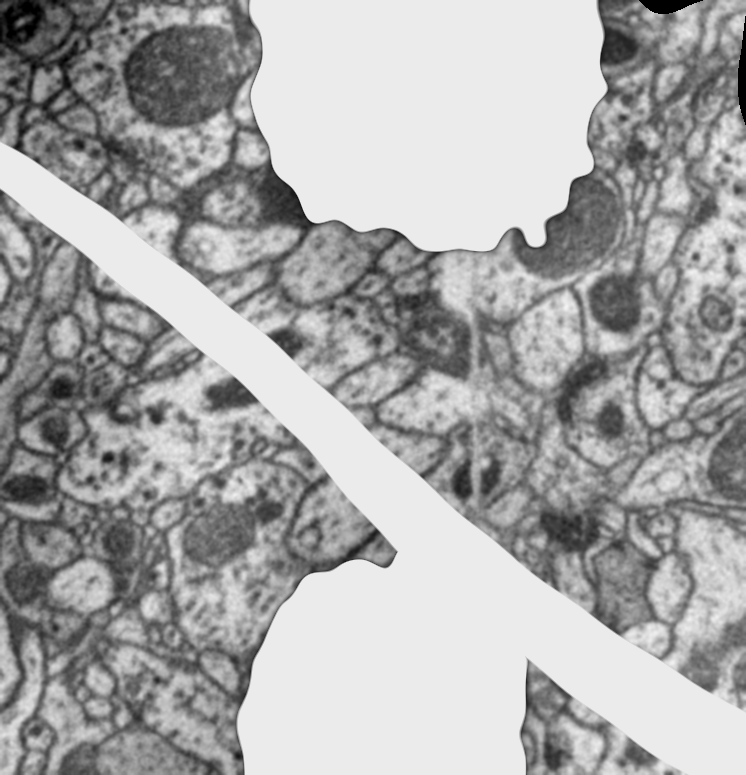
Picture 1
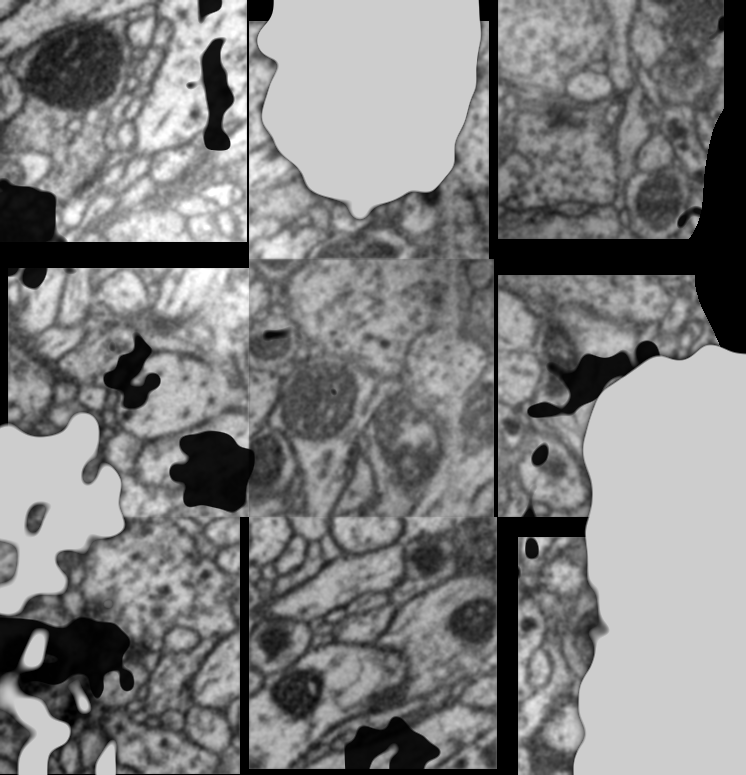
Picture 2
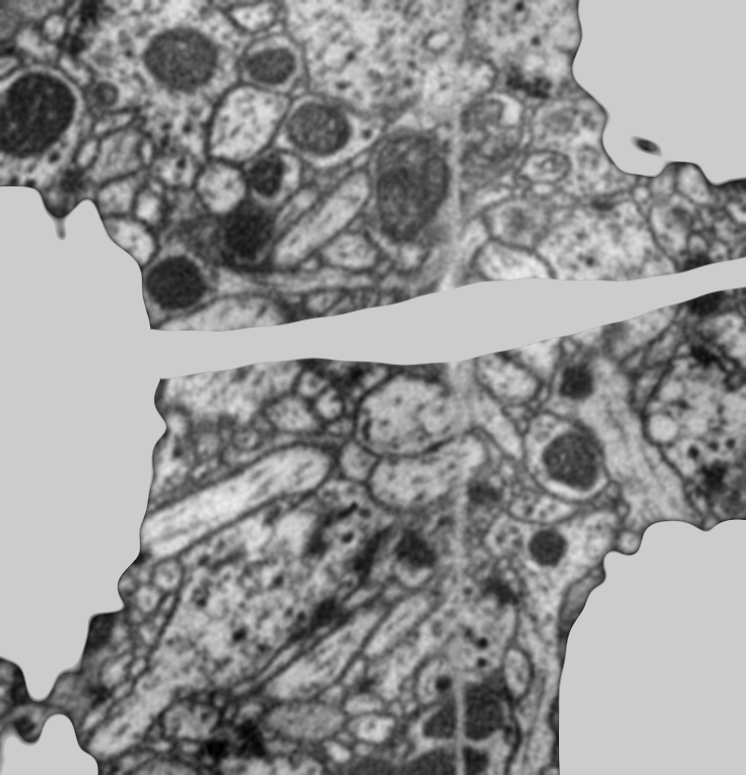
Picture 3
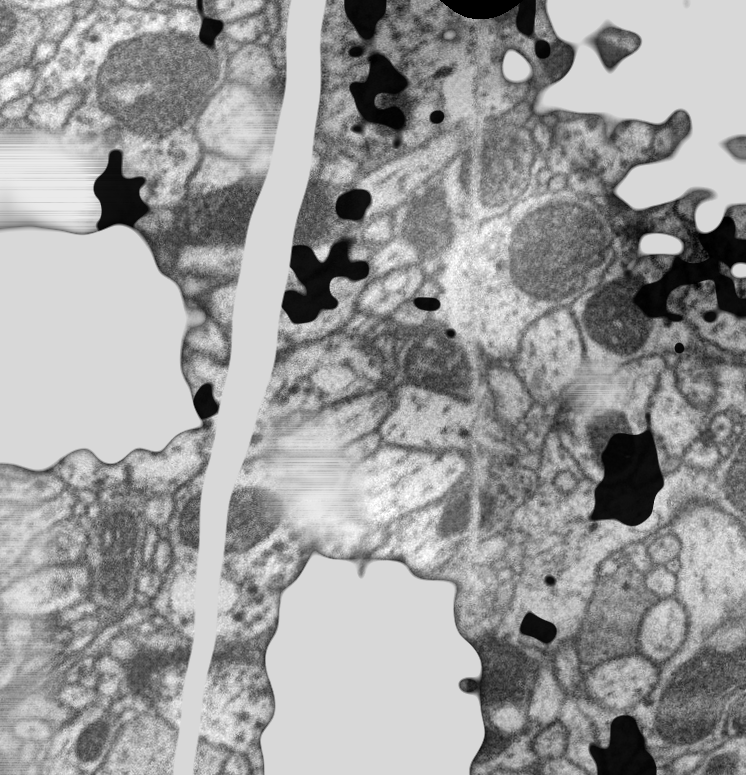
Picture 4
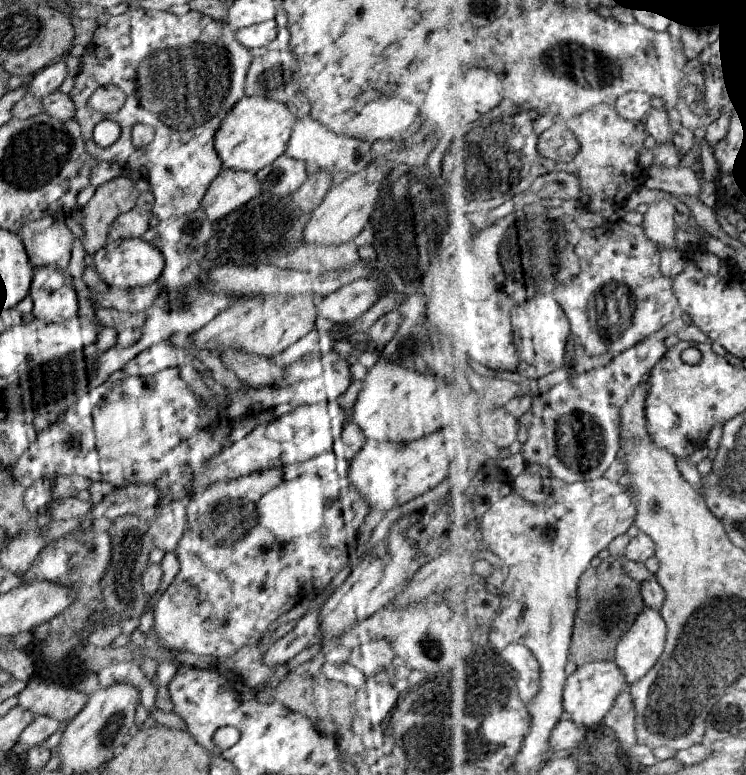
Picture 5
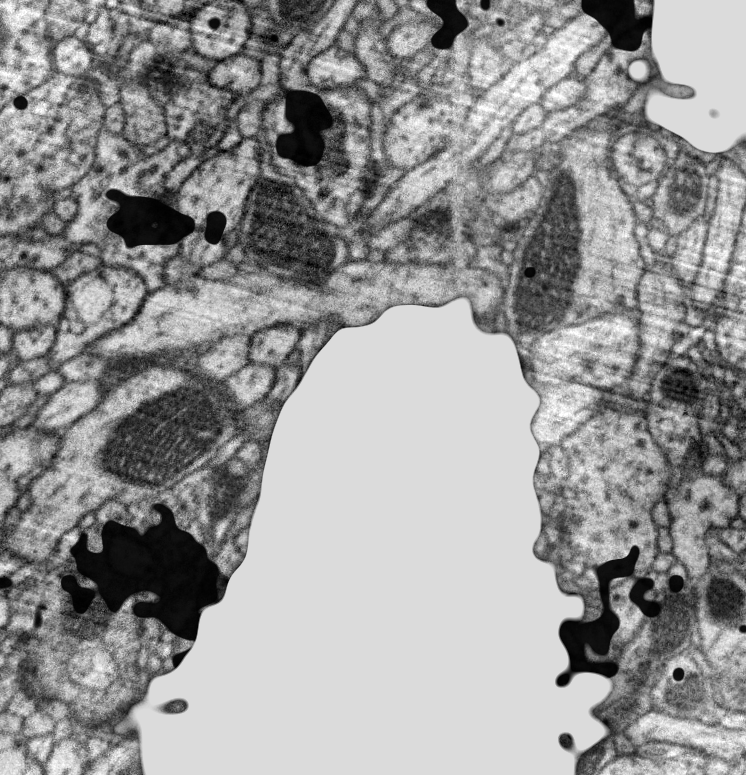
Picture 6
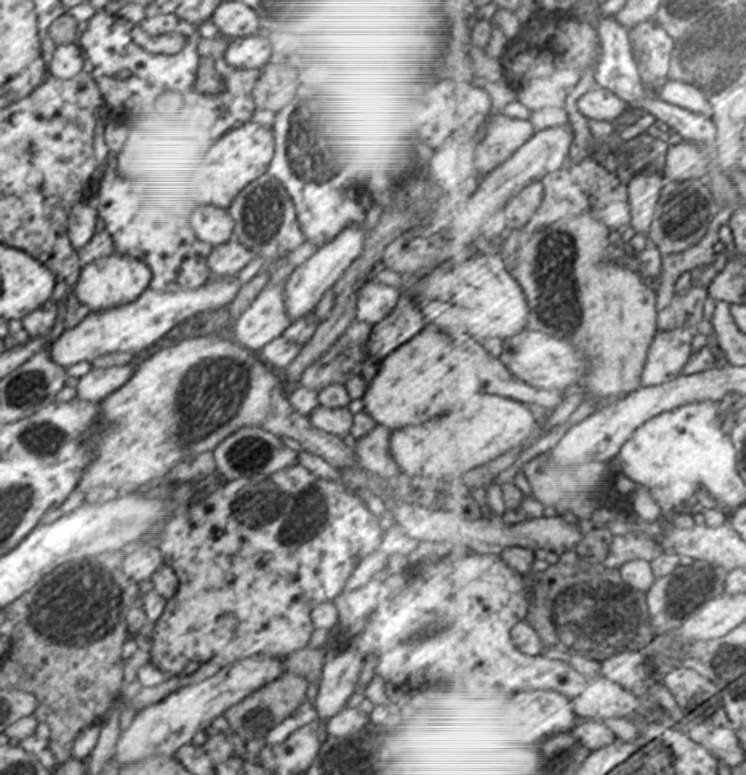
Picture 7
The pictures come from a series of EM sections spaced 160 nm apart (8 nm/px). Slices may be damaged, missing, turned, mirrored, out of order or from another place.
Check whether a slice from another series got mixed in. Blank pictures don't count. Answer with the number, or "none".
none

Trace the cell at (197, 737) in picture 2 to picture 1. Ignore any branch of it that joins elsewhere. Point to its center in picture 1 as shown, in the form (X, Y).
(252, 150)

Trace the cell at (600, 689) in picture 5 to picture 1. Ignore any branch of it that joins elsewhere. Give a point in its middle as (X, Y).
(647, 643)

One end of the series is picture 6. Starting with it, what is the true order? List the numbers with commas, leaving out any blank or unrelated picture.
6, 7, 2, 3, 5, 4, 1

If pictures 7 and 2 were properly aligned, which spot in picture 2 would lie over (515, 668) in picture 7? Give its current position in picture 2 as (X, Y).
(536, 687)

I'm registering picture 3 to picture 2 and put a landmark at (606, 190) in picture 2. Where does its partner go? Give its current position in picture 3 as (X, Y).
(626, 192)

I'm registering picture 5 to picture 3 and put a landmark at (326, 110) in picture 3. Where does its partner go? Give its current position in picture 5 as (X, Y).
(328, 126)

